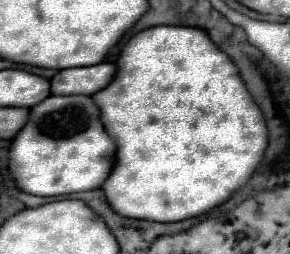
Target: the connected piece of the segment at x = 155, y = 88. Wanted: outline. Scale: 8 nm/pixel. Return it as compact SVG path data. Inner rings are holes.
M152 26L152 28L146 28L138 34L134 34L120 50L120 58L116 60L116 74L114 74L112 82L92 98L96 98L96 106L100 110L100 120L116 144L116 164L114 164L114 170L104 180L102 190L106 194L110 208L116 214L126 216L126 218L140 218L140 220L154 220L154 222L180 222L180 220L186 220L192 216L206 214L214 206L226 202L232 192L236 192L250 180L252 172L262 162L264 150L268 146L268 128L266 128L262 110L256 106L250 92L246 90L246 84L242 82L242 78L238 74L238 68L200 28Z

